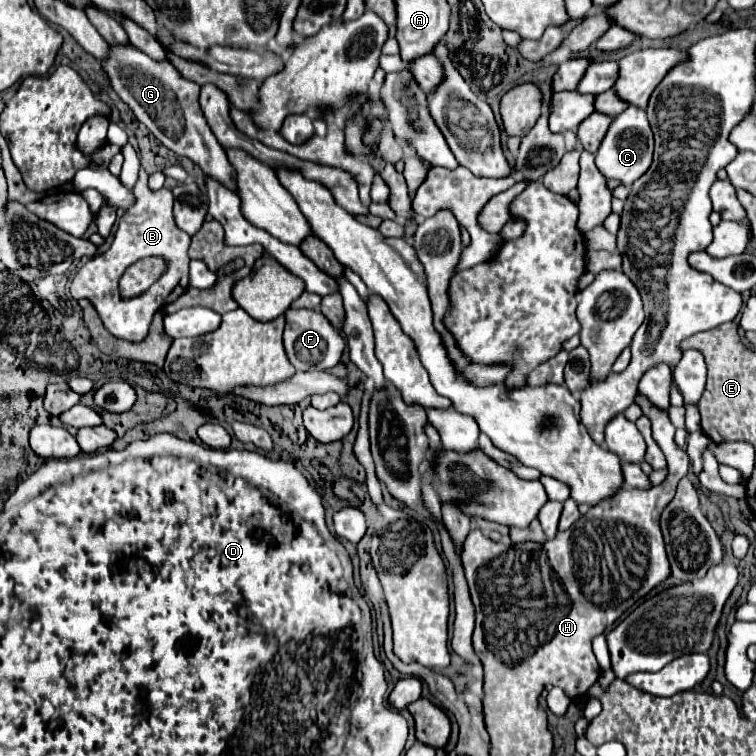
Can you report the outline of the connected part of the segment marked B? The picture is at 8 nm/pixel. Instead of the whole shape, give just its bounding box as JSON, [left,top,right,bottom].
[70,169,190,341]

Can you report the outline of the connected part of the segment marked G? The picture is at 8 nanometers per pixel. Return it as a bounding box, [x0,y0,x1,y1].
[102,43,236,191]

